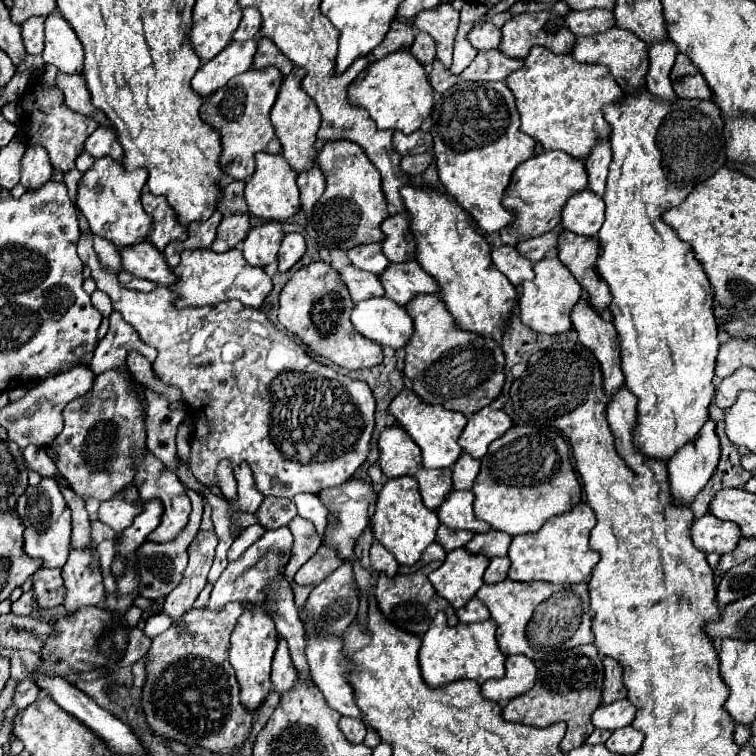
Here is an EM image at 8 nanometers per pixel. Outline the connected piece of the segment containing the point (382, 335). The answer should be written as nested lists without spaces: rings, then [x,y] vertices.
[[[385,296],[355,304],[351,322],[365,338],[393,350],[405,348],[413,334],[413,320],[407,310]]]

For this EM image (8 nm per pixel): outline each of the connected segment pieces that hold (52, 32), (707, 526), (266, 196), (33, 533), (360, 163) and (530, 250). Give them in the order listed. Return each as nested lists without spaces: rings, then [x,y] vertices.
[[[59,12],[47,16],[45,50],[41,56],[45,64],[55,66],[63,74],[83,74],[83,46]]]
[[[705,514],[693,522],[691,536],[693,536],[693,544],[705,554],[709,552],[727,554],[735,550],[735,546],[739,544],[741,532],[735,522],[725,522],[715,518],[713,514]]]
[[[259,152],[255,154],[255,160],[257,160],[255,174],[247,180],[247,186],[245,186],[245,200],[247,200],[249,212],[263,220],[277,220],[277,222],[283,222],[293,214],[297,214],[301,210],[297,172],[287,164],[287,160],[281,154]]]
[[[41,478],[37,486],[27,486],[25,494],[17,500],[17,514],[25,526],[25,552],[31,558],[43,558],[43,568],[63,568],[71,548],[71,510],[57,480]]]
[[[349,140],[325,142],[317,162],[327,180],[325,192],[317,200],[317,206],[313,208],[313,216],[309,224],[311,232],[315,234],[315,228],[317,228],[321,236],[317,238],[317,244],[327,250],[333,250],[333,248],[351,250],[353,246],[359,246],[359,244],[383,242],[385,238],[383,238],[381,222],[389,216],[387,200],[381,190],[377,168],[369,162],[361,146]]]
[[[551,230],[543,236],[537,236],[537,238],[529,238],[521,244],[517,244],[517,250],[521,254],[525,254],[531,262],[539,262],[541,258],[545,258],[549,252],[553,254],[555,248],[557,248],[557,238],[559,238],[559,230]]]

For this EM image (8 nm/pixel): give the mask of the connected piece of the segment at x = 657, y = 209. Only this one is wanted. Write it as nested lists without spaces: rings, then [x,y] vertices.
[[[671,40],[649,46],[651,66],[647,74],[647,90],[651,94],[647,90],[641,90],[637,96],[627,96],[625,102],[609,104],[605,108],[605,120],[613,130],[613,160],[609,166],[609,178],[603,198],[605,222],[599,230],[601,254],[597,258],[597,272],[607,282],[613,296],[609,310],[613,314],[613,324],[621,342],[621,368],[625,374],[625,388],[639,398],[633,440],[643,454],[657,460],[669,460],[677,452],[677,456],[667,462],[669,482],[673,490],[671,494],[673,498],[677,498],[677,502],[691,504],[697,496],[697,490],[701,490],[709,482],[719,462],[719,438],[715,434],[715,422],[713,418],[707,418],[707,408],[715,396],[713,376],[715,358],[719,352],[719,328],[713,316],[713,290],[701,262],[697,262],[691,246],[683,242],[679,234],[661,220],[661,216],[665,210],[679,206],[689,196],[687,188],[693,190],[693,186],[697,186],[699,182],[699,176],[701,180],[705,180],[721,166],[725,166],[727,154],[723,138],[723,118],[717,104],[711,100],[677,100],[677,94],[673,92],[669,80],[675,54],[677,46]]]

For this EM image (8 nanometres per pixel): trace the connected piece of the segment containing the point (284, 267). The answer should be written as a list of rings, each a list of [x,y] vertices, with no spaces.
[[[287,234],[281,242],[277,262],[279,262],[279,272],[287,272],[293,264],[297,264],[305,254],[305,240],[301,234]]]

